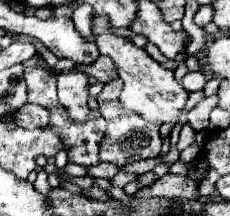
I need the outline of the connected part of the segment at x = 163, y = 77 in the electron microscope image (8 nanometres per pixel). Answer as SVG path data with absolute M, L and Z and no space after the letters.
M94 16L92 18L92 32L96 36L96 44L100 48L100 54L110 56L116 66L118 66L118 74L124 82L124 90L120 94L120 102L124 108L140 114L140 118L144 118L146 122L174 122L180 124L182 114L184 114L184 106L188 102L188 92L176 82L174 72L166 70L164 66L160 66L156 60L152 60L144 48L138 48L136 44L120 38L120 36L112 36L110 34L110 26L106 22L104 16Z

